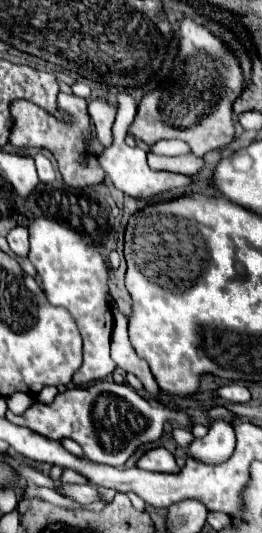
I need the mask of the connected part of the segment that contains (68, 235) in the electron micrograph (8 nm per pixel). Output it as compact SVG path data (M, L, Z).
M46 215L34 218L30 224L30 262L42 278L46 298L52 306L66 308L84 340L84 364L76 370L72 382L76 386L102 380L112 374L116 364L110 358L110 334L114 326L112 310L108 306L108 270L94 246L85 242L76 229Z

